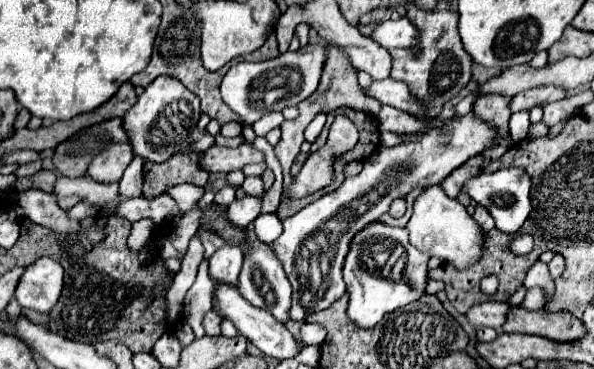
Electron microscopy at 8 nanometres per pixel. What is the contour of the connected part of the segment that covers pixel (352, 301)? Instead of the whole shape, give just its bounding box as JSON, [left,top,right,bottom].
[344,236,428,328]

